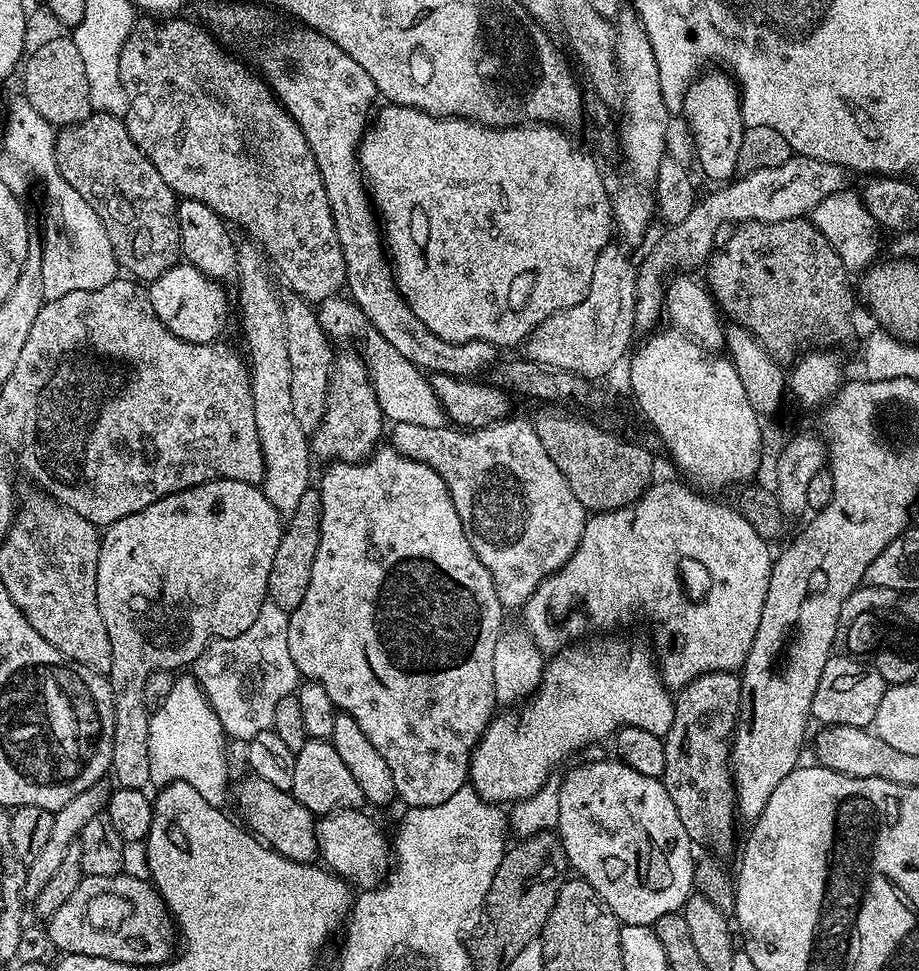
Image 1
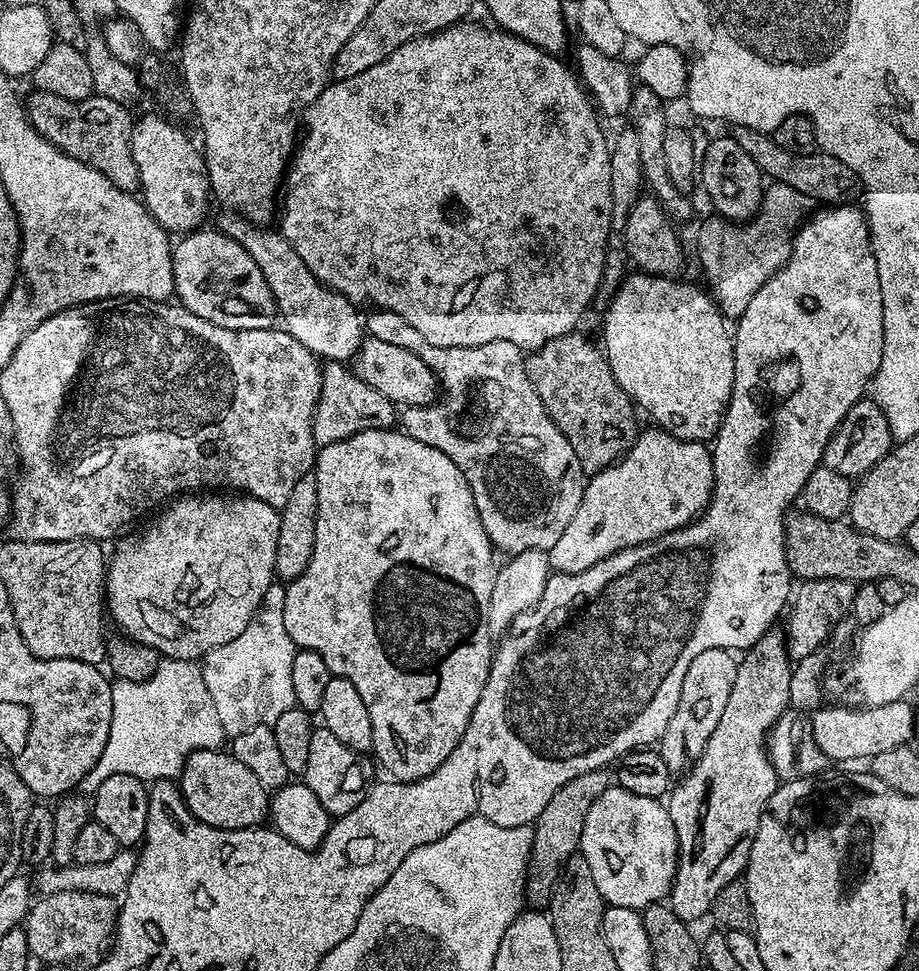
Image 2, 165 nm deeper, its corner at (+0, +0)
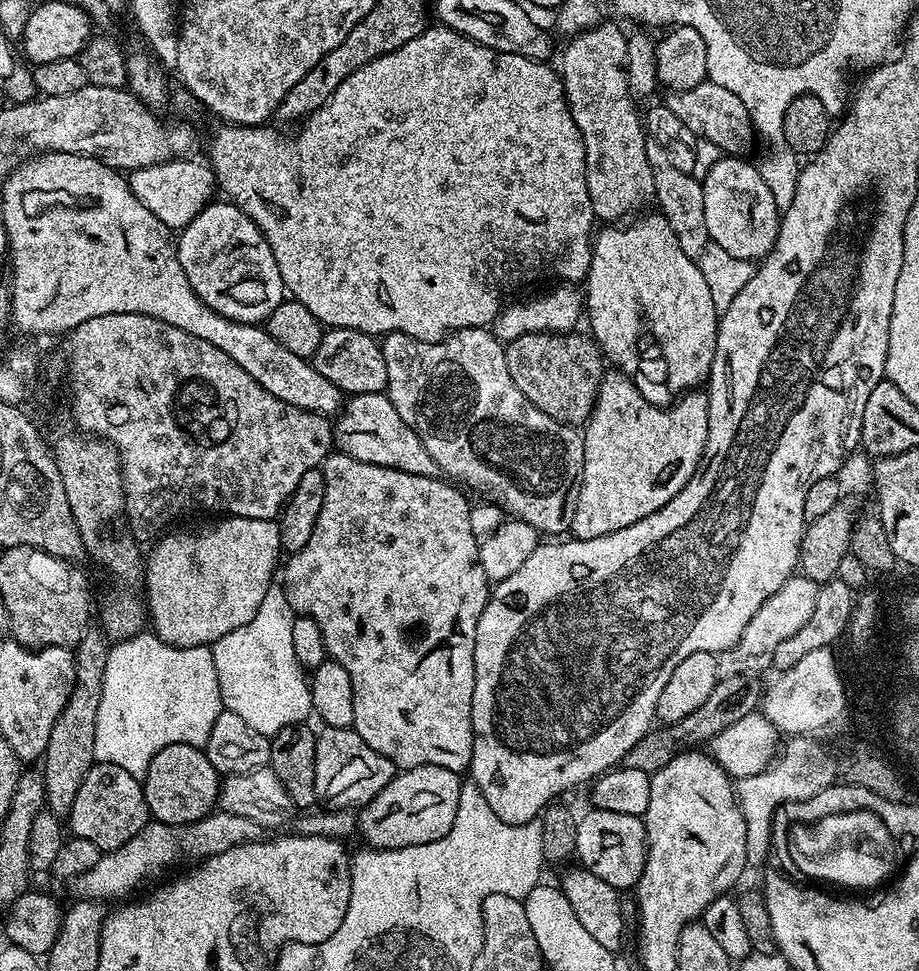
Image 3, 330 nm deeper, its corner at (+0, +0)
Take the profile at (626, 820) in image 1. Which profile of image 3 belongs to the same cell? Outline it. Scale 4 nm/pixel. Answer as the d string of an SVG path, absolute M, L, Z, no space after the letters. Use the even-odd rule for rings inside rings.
M592 808L578 820L576 856L579 863L602 882L617 890L635 889L648 857L648 839L644 821L639 816L614 814L614 810Z

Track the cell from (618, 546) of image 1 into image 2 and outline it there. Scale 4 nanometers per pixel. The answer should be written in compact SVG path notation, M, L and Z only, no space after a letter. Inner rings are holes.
M659 426L651 427L637 435L635 442L616 463L595 473L585 483L582 502L574 518L570 518L558 542L547 549L548 567L553 573L586 570L610 558L615 552L645 544L686 527L708 507L714 486L714 466L709 445L699 440L680 440Z

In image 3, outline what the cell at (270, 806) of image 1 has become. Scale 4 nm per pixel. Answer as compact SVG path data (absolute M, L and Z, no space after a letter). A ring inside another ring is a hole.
M175 744L154 754L142 783L148 815L153 821L161 824L189 824L209 816L217 807L222 776L211 765L204 748Z

